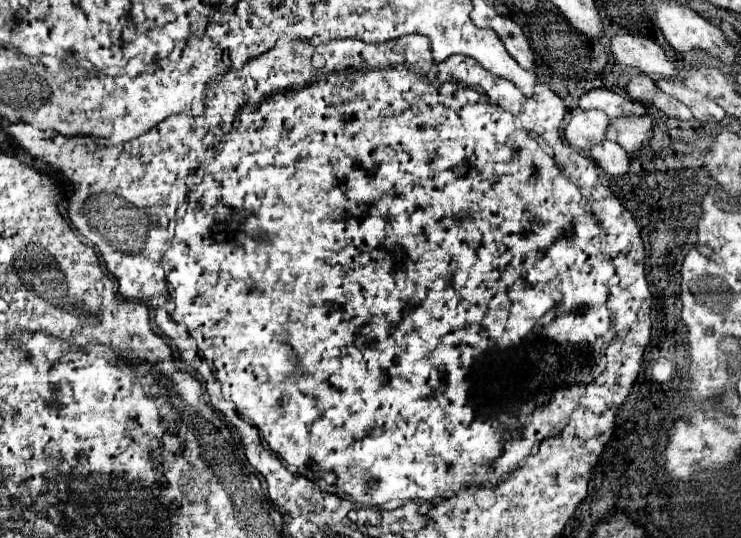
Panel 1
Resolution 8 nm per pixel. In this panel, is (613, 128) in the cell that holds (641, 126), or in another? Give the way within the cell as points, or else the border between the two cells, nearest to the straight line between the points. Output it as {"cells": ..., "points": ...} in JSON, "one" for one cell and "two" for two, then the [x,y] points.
{"cells":"one","points":[[627,125]]}

